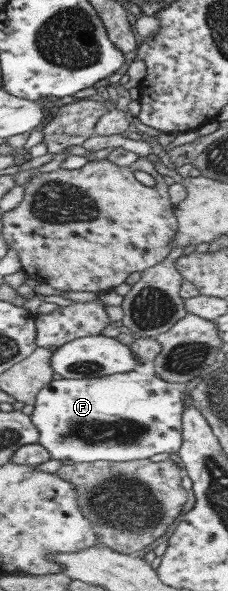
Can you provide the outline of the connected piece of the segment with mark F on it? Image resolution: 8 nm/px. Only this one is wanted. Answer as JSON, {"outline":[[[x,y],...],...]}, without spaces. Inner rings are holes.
{"outline":[[[130,371],[94,378],[51,380],[36,393],[33,406],[30,420],[38,430],[37,444],[46,450],[50,459],[73,463],[136,461],[149,459],[153,454],[177,453],[182,444],[181,392],[173,383],[156,375]]]}

